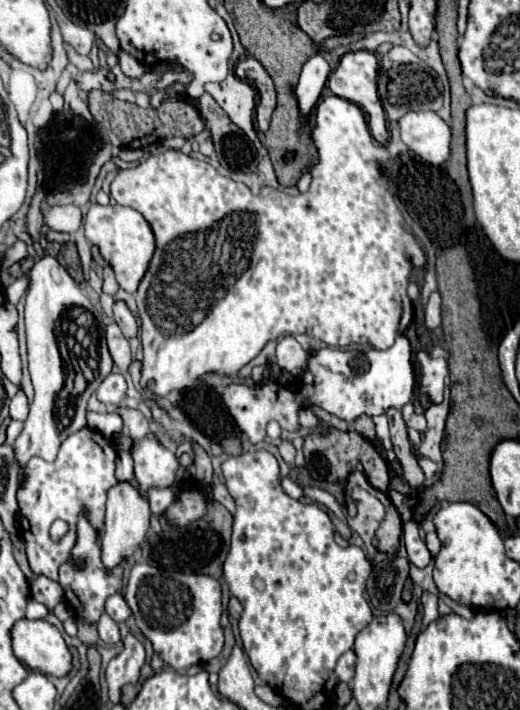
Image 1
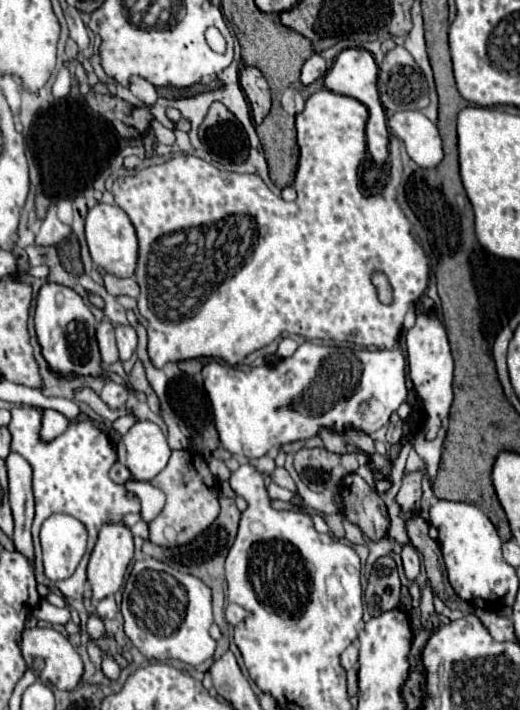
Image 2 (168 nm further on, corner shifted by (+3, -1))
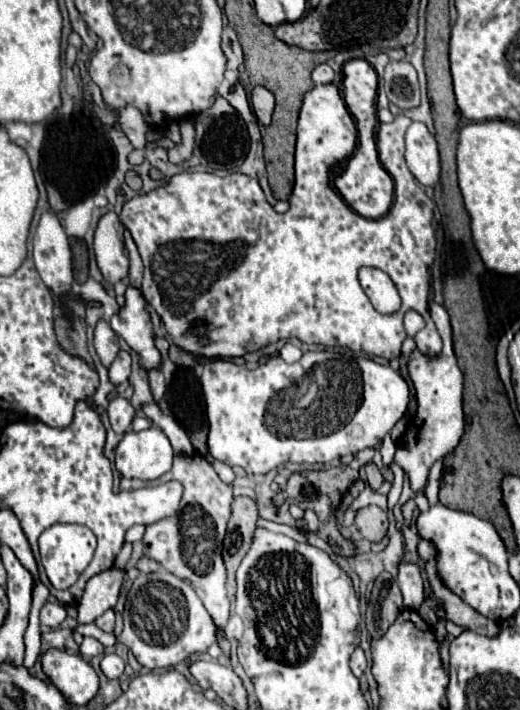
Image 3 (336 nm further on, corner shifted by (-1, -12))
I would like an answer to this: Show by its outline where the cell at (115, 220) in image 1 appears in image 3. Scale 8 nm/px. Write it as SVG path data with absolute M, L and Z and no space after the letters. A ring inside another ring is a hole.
M107 212L95 228L95 258L107 282L127 278L129 252L123 242L123 224L115 212Z

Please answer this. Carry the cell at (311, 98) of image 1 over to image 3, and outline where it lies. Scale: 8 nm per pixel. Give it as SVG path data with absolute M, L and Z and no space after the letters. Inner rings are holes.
M319 64L313 70L313 82L315 84L329 84L329 82L333 82L333 78L335 78L335 72L329 64Z

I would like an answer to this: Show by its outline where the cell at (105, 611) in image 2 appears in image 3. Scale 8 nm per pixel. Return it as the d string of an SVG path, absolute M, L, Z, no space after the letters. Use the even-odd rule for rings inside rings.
M107 610L103 616L99 616L99 618L95 620L95 624L97 624L97 628L101 628L103 632L113 632L113 624L115 624L115 614L113 614L113 610Z

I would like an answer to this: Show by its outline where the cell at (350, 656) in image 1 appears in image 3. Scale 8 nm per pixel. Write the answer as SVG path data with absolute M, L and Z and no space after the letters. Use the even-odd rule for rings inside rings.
M357 648L351 656L349 666L353 674L359 678L368 666L367 658L365 654L363 654L363 650L361 650L361 648Z

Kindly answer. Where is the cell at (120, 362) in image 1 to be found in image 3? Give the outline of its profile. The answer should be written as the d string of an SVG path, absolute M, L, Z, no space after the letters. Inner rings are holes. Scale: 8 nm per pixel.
M99 320L95 326L95 350L103 366L111 366L111 362L119 354L119 336L105 320Z

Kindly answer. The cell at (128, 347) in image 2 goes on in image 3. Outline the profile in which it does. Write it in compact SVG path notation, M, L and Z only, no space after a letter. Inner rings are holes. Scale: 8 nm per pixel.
M121 350L115 362L109 366L109 380L113 386L119 386L121 382L127 382L129 374L131 374L131 356L129 352Z

